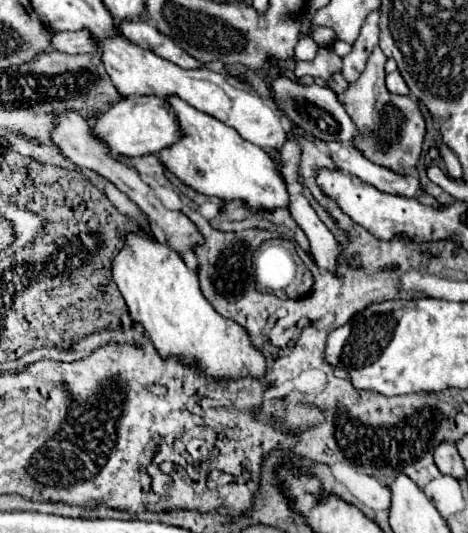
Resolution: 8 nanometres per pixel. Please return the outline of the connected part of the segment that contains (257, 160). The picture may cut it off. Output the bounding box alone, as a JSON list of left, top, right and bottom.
[158,96,288,210]

